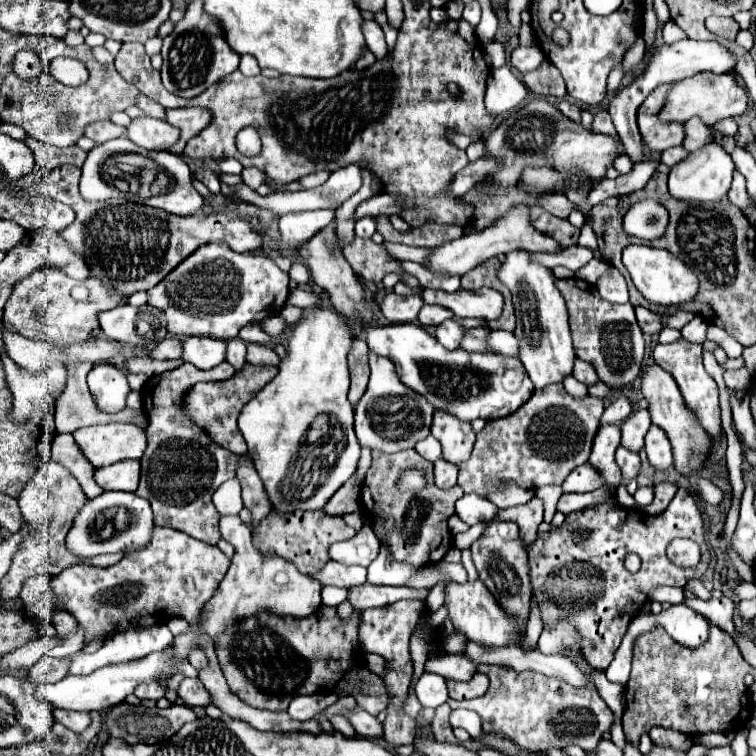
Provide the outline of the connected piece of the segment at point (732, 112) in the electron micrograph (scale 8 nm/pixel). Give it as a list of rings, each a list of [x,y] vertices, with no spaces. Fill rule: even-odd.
[[[699,72],[691,78],[675,82],[673,88],[667,92],[667,100],[659,110],[661,122],[679,122],[685,124],[689,118],[699,116],[703,124],[713,126],[723,118],[735,118],[743,114],[747,108],[747,92],[743,84],[733,74],[713,74],[713,72]]]

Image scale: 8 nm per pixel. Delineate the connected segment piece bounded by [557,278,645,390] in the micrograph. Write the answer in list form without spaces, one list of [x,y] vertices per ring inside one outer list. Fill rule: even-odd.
[[[579,278],[557,280],[557,288],[565,296],[569,308],[569,326],[577,358],[589,362],[595,368],[599,380],[607,384],[611,390],[633,386],[633,382],[641,374],[641,362],[645,354],[643,332],[637,324],[633,306],[611,304],[603,300],[593,284],[583,282]]]

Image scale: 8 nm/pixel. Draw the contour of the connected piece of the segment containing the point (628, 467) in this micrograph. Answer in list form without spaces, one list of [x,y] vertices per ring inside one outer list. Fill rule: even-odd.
[[[623,446],[617,448],[617,464],[619,464],[621,472],[623,472],[623,482],[621,484],[627,484],[631,478],[635,478],[639,474],[639,468],[641,468],[639,454],[635,454],[635,452],[631,452],[631,450],[623,448]]]

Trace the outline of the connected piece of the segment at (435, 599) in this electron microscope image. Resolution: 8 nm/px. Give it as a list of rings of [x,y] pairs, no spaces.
[[[439,582],[439,584],[435,584],[435,586],[429,590],[429,596],[427,596],[425,604],[427,604],[427,608],[429,608],[431,612],[435,612],[443,602],[445,602],[445,584]]]

